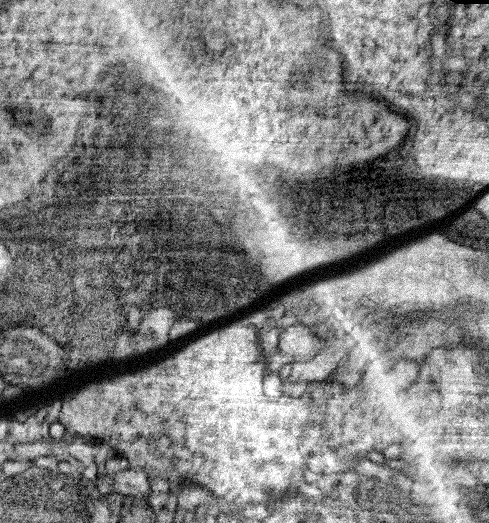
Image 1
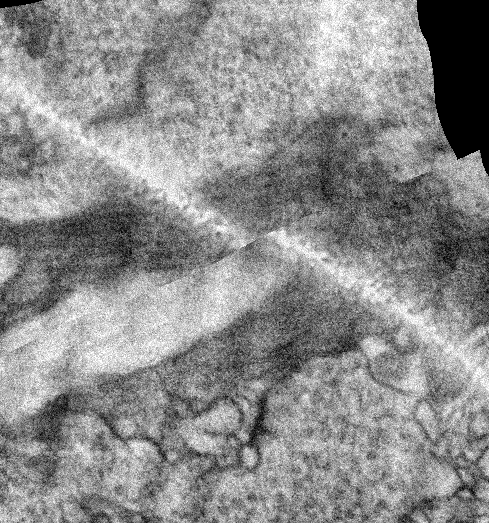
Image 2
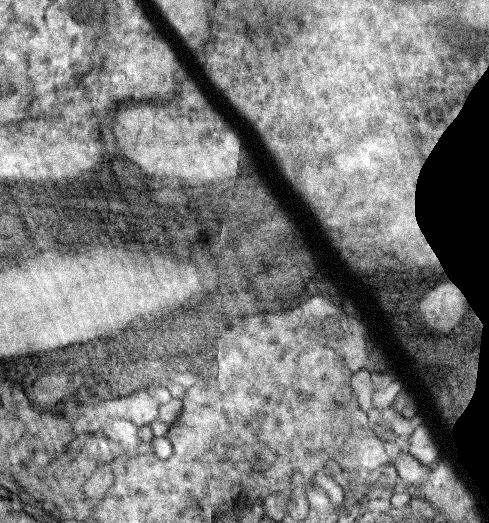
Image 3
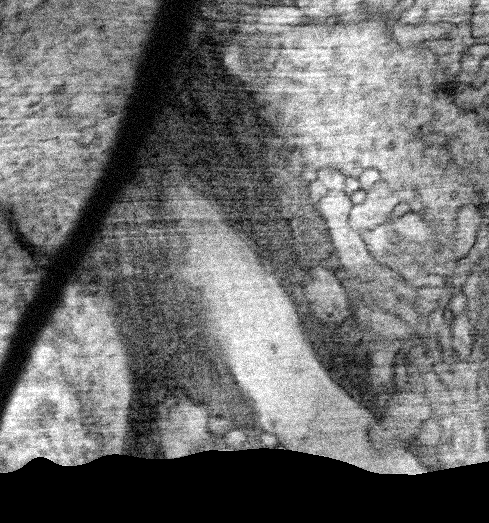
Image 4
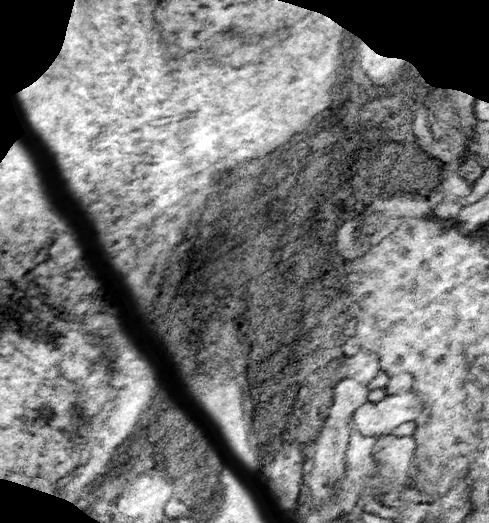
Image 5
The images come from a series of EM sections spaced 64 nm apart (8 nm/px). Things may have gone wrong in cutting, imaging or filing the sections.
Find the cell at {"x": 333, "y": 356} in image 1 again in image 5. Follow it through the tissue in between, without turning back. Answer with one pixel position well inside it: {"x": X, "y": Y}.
{"x": 387, "y": 416}

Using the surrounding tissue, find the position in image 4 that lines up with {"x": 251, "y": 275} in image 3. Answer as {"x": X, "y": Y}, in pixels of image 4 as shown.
{"x": 209, "y": 121}

